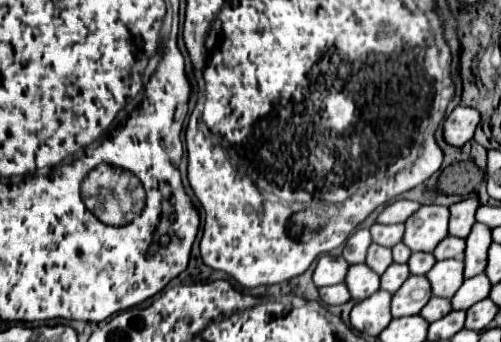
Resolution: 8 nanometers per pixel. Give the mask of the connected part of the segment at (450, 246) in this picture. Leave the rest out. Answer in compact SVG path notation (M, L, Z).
M445 237L439 245L437 245L437 249L433 251L433 255L435 255L435 259L437 261L443 261L443 259L463 259L463 249L465 249L465 241L463 239L459 239L459 237Z

